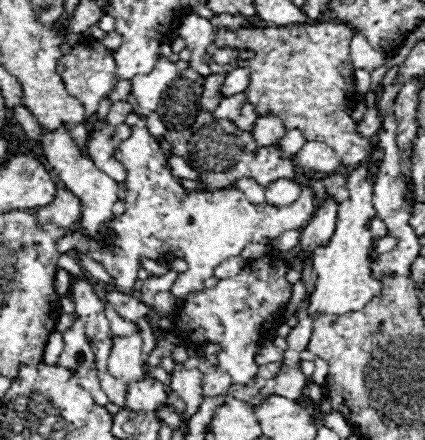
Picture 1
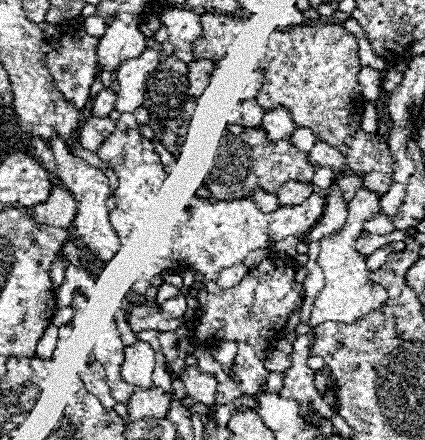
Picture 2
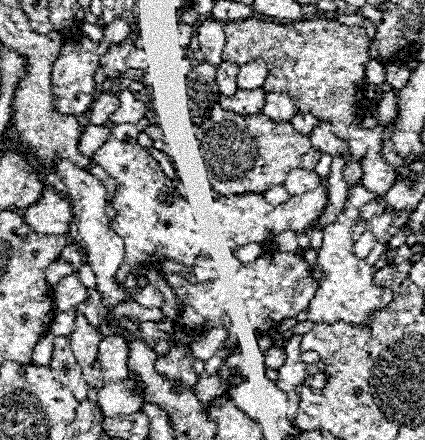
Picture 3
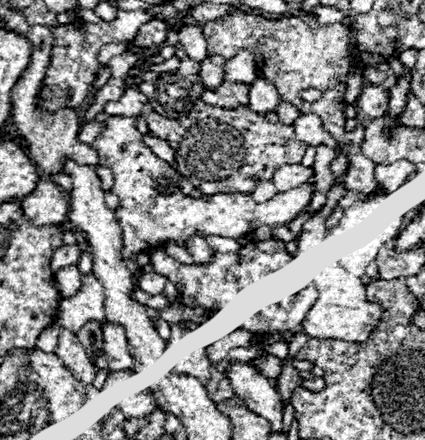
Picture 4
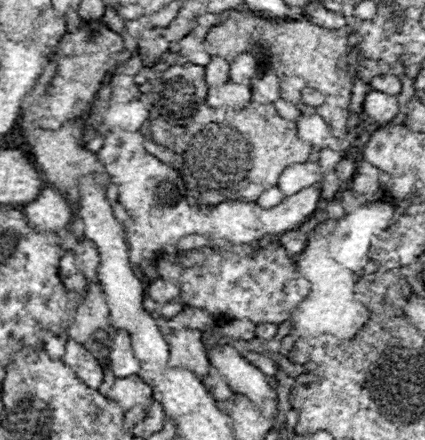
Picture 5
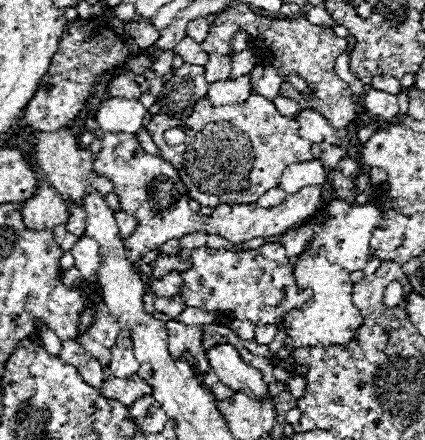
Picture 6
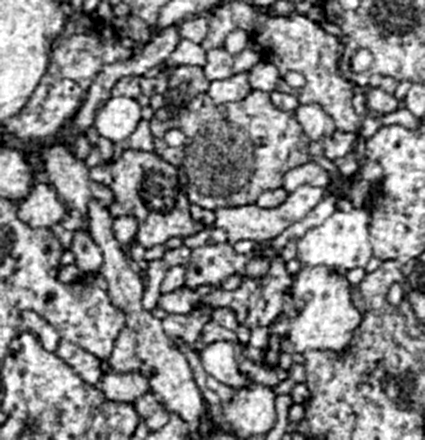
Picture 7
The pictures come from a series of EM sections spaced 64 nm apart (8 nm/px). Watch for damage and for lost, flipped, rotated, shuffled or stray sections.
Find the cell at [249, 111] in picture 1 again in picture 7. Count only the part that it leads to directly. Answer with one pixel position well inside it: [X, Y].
[224, 93]

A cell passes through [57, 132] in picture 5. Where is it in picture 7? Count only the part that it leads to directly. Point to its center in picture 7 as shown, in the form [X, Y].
[70, 177]

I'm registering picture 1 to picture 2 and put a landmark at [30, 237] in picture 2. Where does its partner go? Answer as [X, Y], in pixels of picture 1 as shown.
[32, 239]

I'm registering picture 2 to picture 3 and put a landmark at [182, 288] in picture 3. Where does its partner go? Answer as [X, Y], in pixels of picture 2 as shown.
[202, 294]

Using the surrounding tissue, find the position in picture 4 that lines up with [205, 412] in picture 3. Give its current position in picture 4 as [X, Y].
[216, 412]

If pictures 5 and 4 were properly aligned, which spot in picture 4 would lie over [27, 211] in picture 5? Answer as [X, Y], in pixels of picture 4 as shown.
[21, 204]

